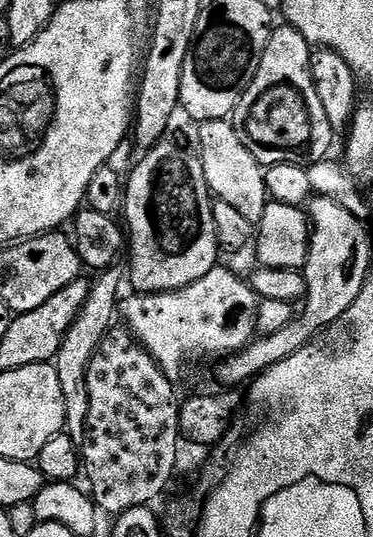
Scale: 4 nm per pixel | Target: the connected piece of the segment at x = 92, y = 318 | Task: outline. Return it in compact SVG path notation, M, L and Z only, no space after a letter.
M119 267L104 269L93 281L89 295L81 307L79 316L69 327L69 331L63 336L61 347L54 359L57 379L61 379L61 395L65 395L65 432L73 443L82 446L87 438L87 416L89 415L89 383L87 382L87 365L95 353L95 348L102 341L103 336L111 332L113 322L117 317L117 310L121 305L119 297L119 284L124 284L125 273Z

